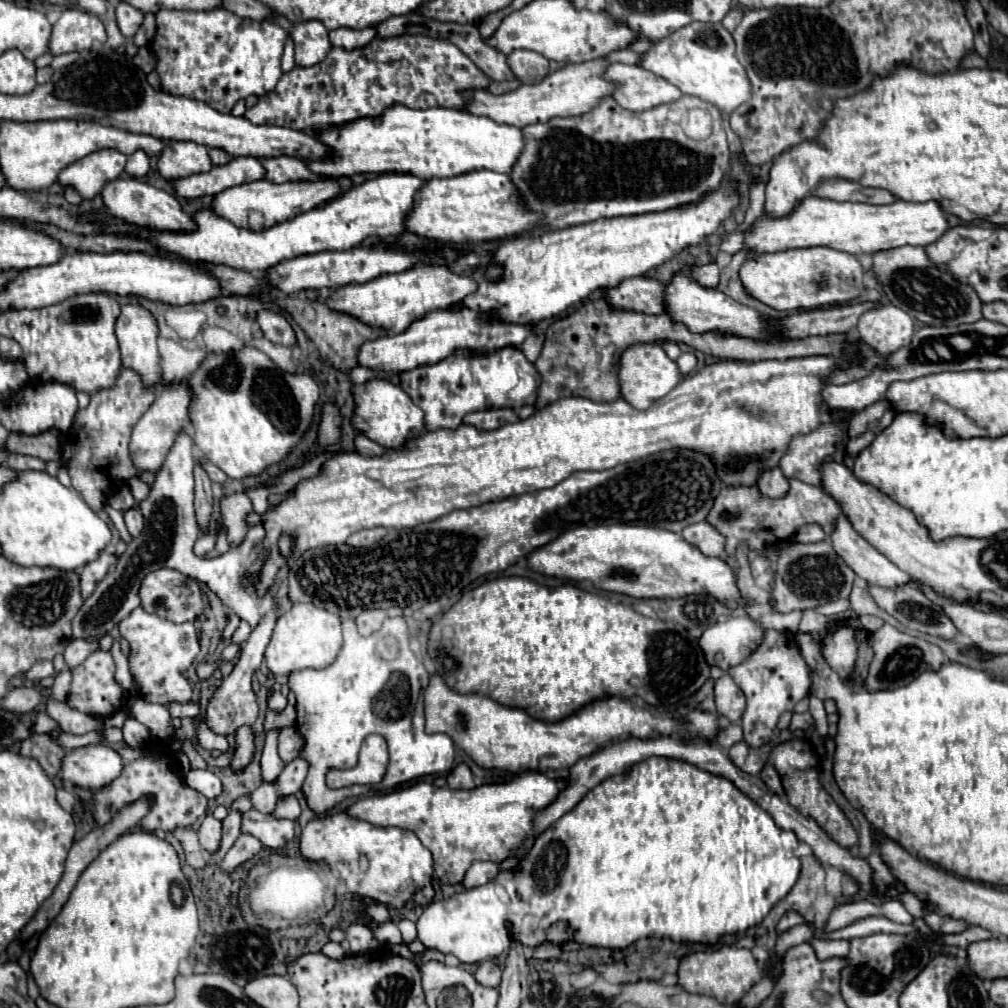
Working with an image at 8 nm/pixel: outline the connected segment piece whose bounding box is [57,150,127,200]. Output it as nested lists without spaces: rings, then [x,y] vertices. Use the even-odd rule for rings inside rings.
[[[99,150],[93,152],[59,172],[59,184],[71,186],[85,200],[93,200],[101,194],[103,186],[119,178],[125,170],[127,156],[117,150]]]

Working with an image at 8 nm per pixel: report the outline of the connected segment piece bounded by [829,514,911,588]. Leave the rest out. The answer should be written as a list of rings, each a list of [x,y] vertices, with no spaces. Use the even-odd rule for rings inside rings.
[[[839,514],[837,524],[829,536],[833,550],[845,560],[845,564],[863,580],[883,586],[895,588],[907,584],[911,576],[899,570],[887,556],[875,550],[859,532],[853,530],[851,522]]]

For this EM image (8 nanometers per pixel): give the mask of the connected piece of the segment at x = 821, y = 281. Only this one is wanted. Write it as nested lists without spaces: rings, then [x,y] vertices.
[[[825,246],[757,254],[741,266],[739,276],[753,298],[779,312],[845,304],[863,292],[863,266],[859,260],[853,254]]]

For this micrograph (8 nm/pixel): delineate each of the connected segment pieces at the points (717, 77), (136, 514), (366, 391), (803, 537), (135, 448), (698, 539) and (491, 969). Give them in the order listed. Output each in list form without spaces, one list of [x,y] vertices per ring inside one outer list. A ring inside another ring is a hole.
[[[691,22],[679,28],[679,32],[673,32],[669,38],[655,42],[653,48],[643,54],[641,66],[649,68],[657,76],[663,76],[681,88],[683,94],[697,96],[725,114],[731,114],[751,98],[751,82],[735,56],[735,40],[721,24]]]
[[[137,508],[125,510],[125,526],[127,526],[127,532],[131,536],[137,536],[141,532],[141,528],[143,528],[143,516],[141,516],[141,512]]]
[[[369,380],[367,384],[355,386],[353,394],[357,400],[353,426],[377,444],[385,448],[405,448],[407,440],[415,440],[425,432],[425,418],[421,408],[417,408],[409,396],[389,380]]]
[[[809,524],[800,528],[794,536],[795,541],[801,543],[819,542],[826,538],[826,534],[818,524]]]
[[[183,380],[179,384],[169,384],[163,390],[157,392],[155,402],[151,404],[151,408],[141,416],[141,420],[135,424],[133,434],[131,434],[131,442],[129,442],[129,454],[133,460],[133,466],[137,470],[149,470],[149,472],[157,472],[169,452],[169,448],[173,446],[173,440],[177,436],[179,430],[185,430],[189,424],[189,416],[187,416],[187,408],[191,402],[191,388],[189,384]]]
[[[707,520],[691,524],[681,534],[691,544],[697,544],[697,548],[701,548],[701,552],[709,552],[709,556],[725,556],[725,538]]]
[[[485,960],[485,962],[479,964],[479,968],[475,972],[475,978],[481,986],[493,986],[495,988],[501,982],[501,968],[497,964]]]

